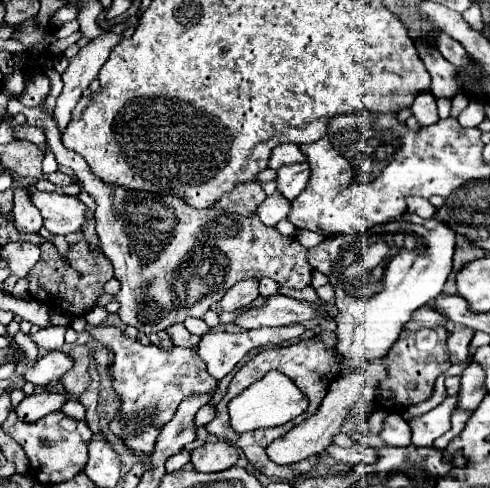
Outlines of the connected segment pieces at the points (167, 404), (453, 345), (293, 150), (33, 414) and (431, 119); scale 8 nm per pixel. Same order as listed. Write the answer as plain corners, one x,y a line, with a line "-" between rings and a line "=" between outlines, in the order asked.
100,326
92,330
92,336
106,344
114,354
110,374
114,376
114,390
122,398
122,408
110,422
110,430
120,436
128,444
128,448
134,448
134,452
152,452
160,428
174,416
182,400
198,394
212,396
216,392
218,382
208,376
206,364
200,360
196,350
174,348
172,352
164,352
152,344
142,346
138,340
124,338
120,328
=
446,322
448,328
448,350
450,350
450,362
452,364
468,364
470,358
470,340
474,332
470,328
464,328
462,324
=
280,144
272,150
272,156
270,156
270,162
268,166
278,170
286,164
294,164
294,162
304,162
306,156
300,152
300,146
298,144
=
46,392
42,396
26,396
18,406
16,406
16,416
28,424
44,418
50,412
60,410
60,406
66,402
68,398
62,394
54,394
54,392
=
422,92
414,104
412,104
412,116
418,120
420,126
430,126
438,120
436,114
436,100
432,96
432,92

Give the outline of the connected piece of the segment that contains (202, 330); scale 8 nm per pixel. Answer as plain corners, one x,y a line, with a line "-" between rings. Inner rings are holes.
188,318
188,320
184,320
184,326
192,332
192,334
198,334
198,336
204,336
210,328
206,326
206,322
204,320
196,320
196,318

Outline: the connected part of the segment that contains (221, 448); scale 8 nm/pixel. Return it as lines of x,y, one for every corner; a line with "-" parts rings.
224,440
206,442
192,452
192,466
198,472
220,472
232,468
236,460
238,460
236,446

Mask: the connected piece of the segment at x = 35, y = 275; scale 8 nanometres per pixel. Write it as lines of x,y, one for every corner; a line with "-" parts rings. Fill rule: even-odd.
28,234
28,236
24,236
24,240
36,244
42,250
40,260
30,270
30,296
48,306
52,306
56,302
56,308
60,306
60,312
64,312
68,316
84,316
86,312
90,312
96,306
98,298
104,294
104,284
110,278
114,278
114,268
112,268
110,260
104,256
104,252
100,248
92,250
88,242
84,244
86,252
80,250
80,244
78,246
72,244
68,248
66,262
64,262
64,258
56,250
56,246
50,244
46,238
42,238
40,234

